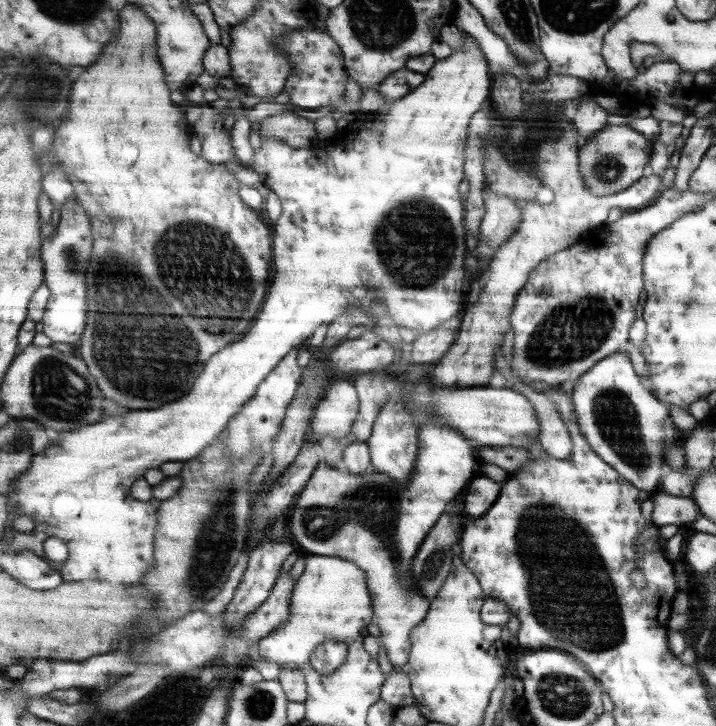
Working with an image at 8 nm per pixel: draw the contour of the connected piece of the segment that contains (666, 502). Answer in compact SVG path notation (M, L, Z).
M666 493L652 494L654 509L651 515L653 524L660 528L670 525L684 525L696 521L699 507L692 497L683 498Z

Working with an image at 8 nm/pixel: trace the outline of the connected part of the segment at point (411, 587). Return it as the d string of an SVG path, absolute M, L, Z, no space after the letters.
M436 418L426 420L418 431L418 463L414 465L411 478L405 486L398 486L386 473L376 470L362 475L348 473L341 468L331 468L326 462L318 462L304 491L296 497L293 506L285 517L287 531L296 543L297 550L304 550L317 556L341 557L352 561L362 568L368 577L370 594L374 598L373 617L380 630L378 643L386 650L393 668L405 668L410 654L410 631L420 625L428 616L431 602L422 595L418 583L410 573L412 562L418 556L419 549L430 530L445 513L445 508L454 501L456 494L472 481L474 471L478 470L480 458L477 448L469 444L466 436L458 430L438 422Z

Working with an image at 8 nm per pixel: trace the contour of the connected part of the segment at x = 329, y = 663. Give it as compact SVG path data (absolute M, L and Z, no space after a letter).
M326 639L322 645L314 649L310 657L315 675L328 676L328 674L342 667L348 656L348 645L336 639Z

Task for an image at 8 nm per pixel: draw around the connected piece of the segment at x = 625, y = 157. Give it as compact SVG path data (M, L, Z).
M606 126L579 148L581 176L586 188L596 197L609 197L625 191L643 177L645 166L653 158L653 142L626 126Z

